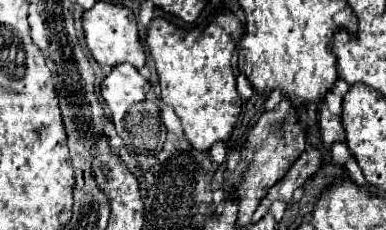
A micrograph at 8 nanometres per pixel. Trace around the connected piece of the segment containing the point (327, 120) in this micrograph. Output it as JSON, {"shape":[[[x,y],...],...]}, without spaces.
{"shape":[[[325,100],[319,102],[319,116],[321,116],[321,118],[319,118],[319,126],[321,126],[321,134],[323,134],[323,144],[331,148],[331,144],[333,144],[335,140],[343,140],[343,138],[345,138],[341,120],[329,112]]]}

